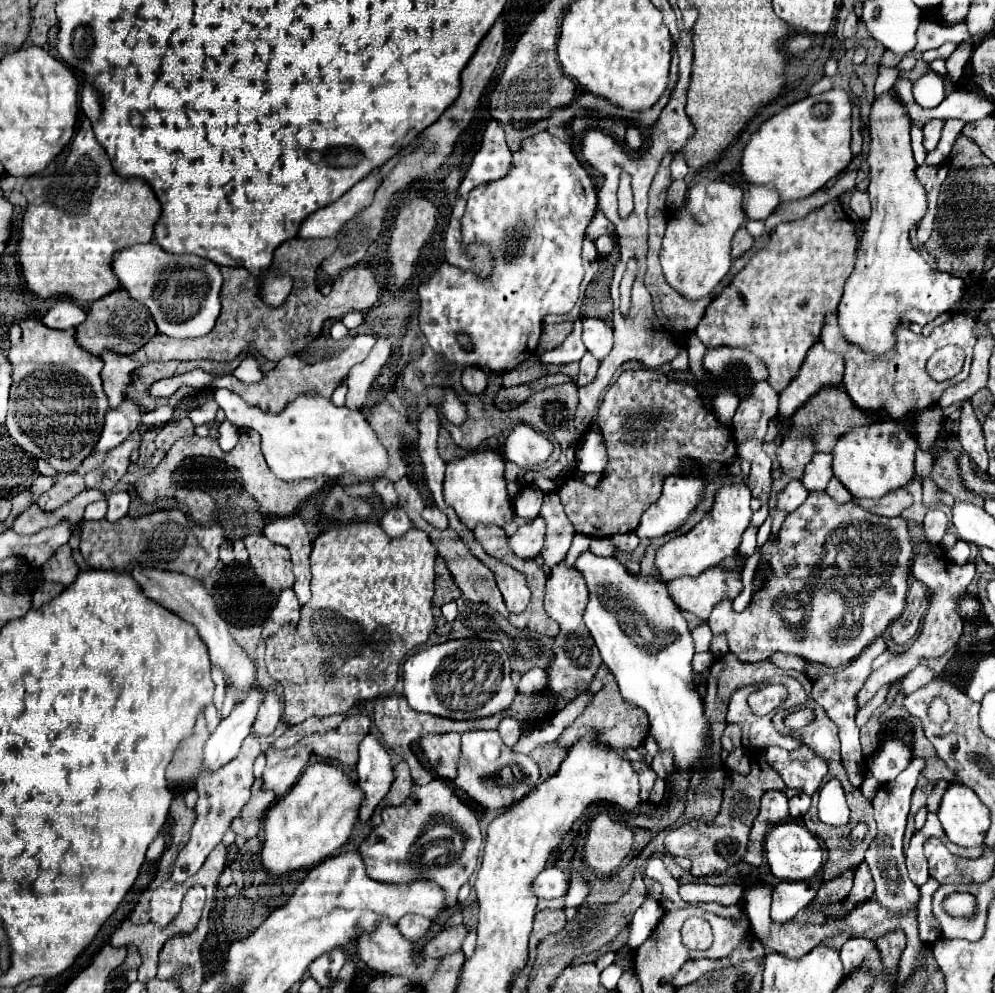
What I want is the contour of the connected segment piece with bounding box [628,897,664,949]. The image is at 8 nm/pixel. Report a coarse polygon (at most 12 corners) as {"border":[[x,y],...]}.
{"border":[[648,897],[630,923],[628,947],[648,939],[664,909]]}

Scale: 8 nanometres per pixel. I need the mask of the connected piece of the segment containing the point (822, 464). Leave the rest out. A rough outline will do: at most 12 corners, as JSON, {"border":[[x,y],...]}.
{"border":[[816,453],[804,469],[802,485],[824,491],[832,479],[832,455]]}

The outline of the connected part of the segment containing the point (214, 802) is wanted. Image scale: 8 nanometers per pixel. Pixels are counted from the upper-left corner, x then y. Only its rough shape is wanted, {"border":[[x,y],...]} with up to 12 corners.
{"border":[[248,735],[234,761],[196,781],[198,819],[172,881],[184,883],[250,799],[262,753]]}

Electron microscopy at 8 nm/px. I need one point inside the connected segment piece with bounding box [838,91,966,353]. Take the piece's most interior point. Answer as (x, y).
(891, 283)

